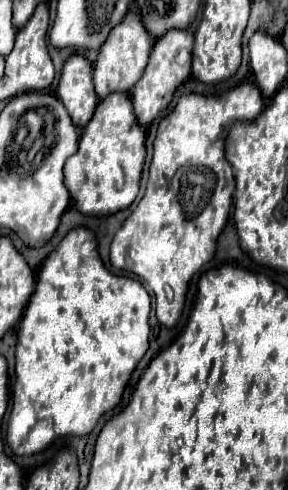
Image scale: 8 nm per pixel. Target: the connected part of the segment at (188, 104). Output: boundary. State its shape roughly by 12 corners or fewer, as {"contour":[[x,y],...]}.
{"contour":[[258,87],[182,95],[110,261],[178,323],[214,257],[234,173],[224,129]]}

